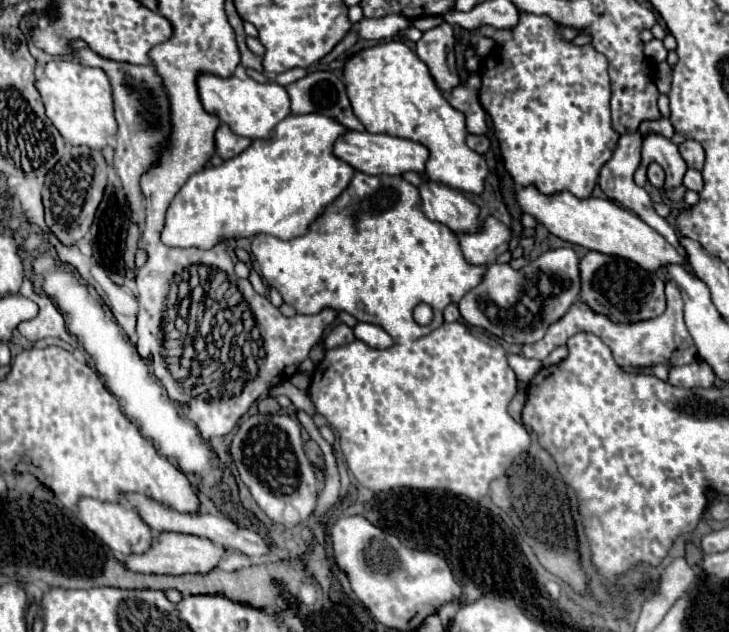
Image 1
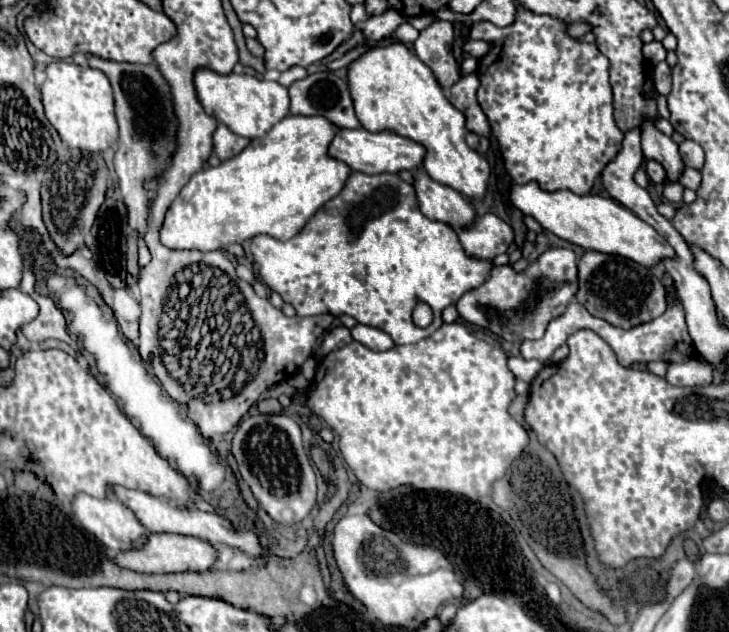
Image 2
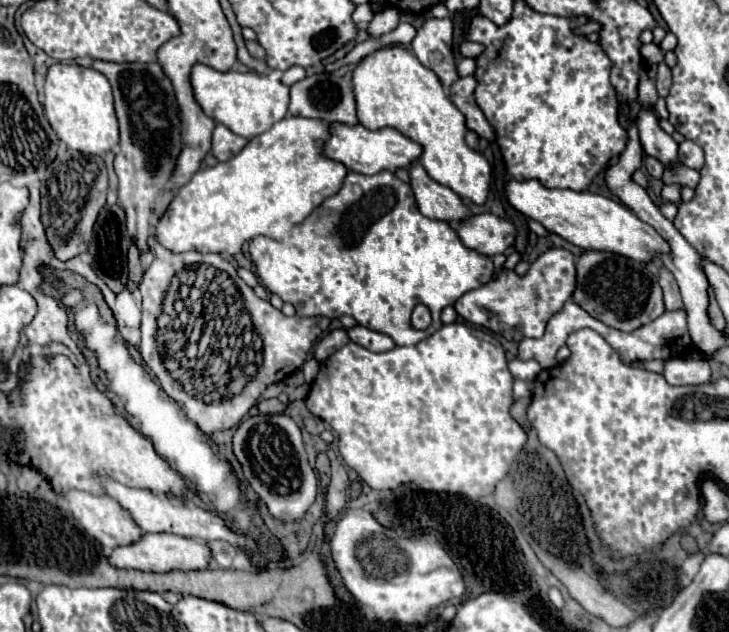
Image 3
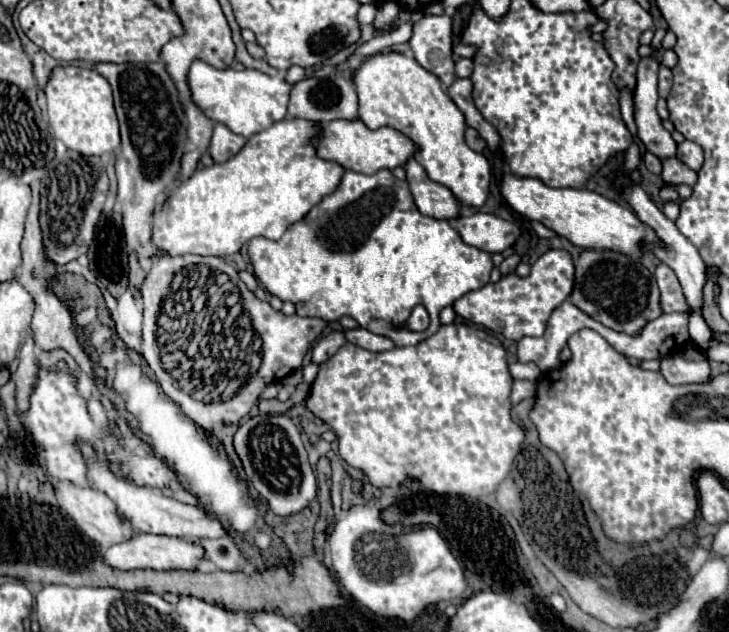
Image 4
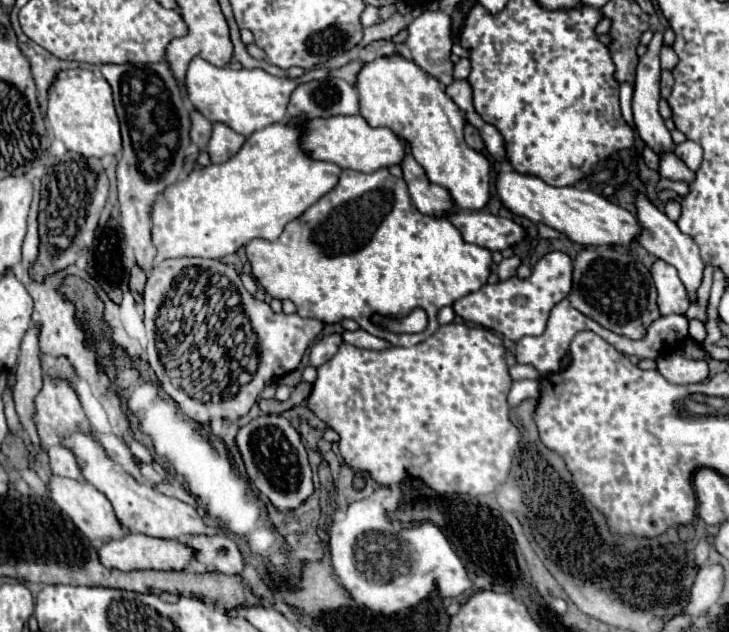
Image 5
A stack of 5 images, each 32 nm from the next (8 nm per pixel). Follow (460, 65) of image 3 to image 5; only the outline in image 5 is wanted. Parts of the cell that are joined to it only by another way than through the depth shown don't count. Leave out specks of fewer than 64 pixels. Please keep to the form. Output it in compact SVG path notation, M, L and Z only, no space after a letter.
M461 58L455 65L453 76L455 80L466 79L471 71L471 64L468 58Z

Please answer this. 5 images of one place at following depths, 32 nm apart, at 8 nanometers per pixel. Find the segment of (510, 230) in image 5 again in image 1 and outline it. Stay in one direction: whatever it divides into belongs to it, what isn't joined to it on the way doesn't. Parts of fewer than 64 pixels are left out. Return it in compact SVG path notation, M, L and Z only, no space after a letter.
M496 218L484 220L484 230L478 234L460 234L460 248L468 264L486 266L496 262L496 258L508 248L510 228L506 228Z

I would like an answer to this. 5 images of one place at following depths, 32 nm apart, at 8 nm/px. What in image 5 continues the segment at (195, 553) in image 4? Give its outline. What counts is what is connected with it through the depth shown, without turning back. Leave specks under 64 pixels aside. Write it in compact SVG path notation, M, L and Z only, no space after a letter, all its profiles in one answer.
M128 534L128 538L104 544L98 552L100 562L104 566L118 568L118 570L148 570L148 568L152 568L152 570L184 570L194 560L194 554L196 554L196 550L188 544L182 544L178 540L144 536L144 534Z

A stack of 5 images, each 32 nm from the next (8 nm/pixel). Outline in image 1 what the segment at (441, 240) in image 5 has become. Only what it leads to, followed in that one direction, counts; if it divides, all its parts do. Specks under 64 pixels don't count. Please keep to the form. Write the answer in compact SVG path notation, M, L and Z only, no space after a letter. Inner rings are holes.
M364 172L354 174L346 192L324 210L324 214L310 226L308 234L292 240L258 234L252 242L252 254L260 264L262 278L276 286L284 302L294 306L298 314L318 314L326 306L334 308L336 312L344 310L356 316L356 320L382 326L394 342L418 340L420 336L438 328L444 322L444 308L452 302L460 302L466 292L480 284L486 270L486 266L472 266L464 260L458 236L452 230L448 230L444 224L434 224L424 216L418 188L400 176L376 178ZM382 190L394 192L394 200L386 206L378 204L378 192ZM418 302L426 302L434 310L434 318L426 326L420 326L412 318L412 310Z

